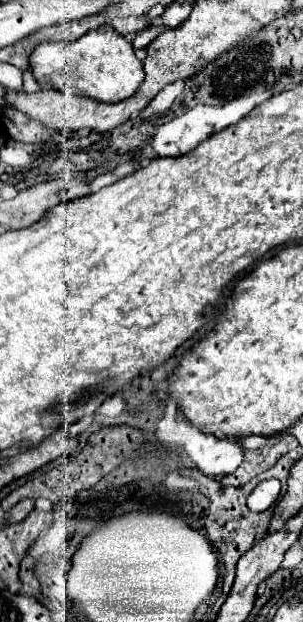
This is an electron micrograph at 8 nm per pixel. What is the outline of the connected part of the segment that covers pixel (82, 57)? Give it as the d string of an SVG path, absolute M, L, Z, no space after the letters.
M110 25L86 33L78 41L40 43L30 55L30 71L44 89L62 89L66 95L84 95L102 103L130 97L144 81L142 61L136 59L132 43Z

